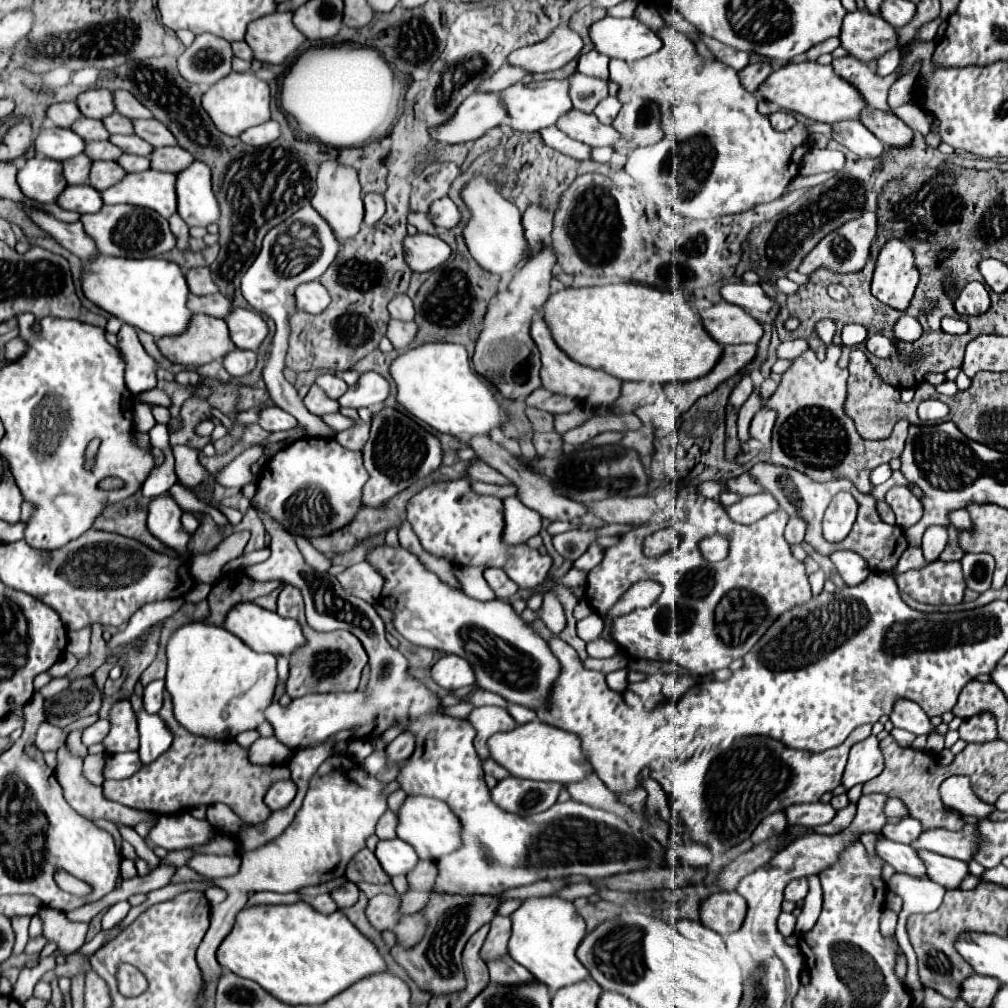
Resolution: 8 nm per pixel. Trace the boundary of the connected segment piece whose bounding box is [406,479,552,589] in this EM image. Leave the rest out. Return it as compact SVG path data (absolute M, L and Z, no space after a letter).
M466 479L424 487L424 491L406 503L406 515L424 551L448 559L458 567L500 567L520 589L532 589L540 585L552 567L552 557L540 555L528 543L518 543L516 547L508 547L508 543L504 543L502 501L498 497L484 497L474 493Z

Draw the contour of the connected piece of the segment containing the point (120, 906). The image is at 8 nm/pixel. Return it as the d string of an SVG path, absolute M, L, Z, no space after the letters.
M120 901L120 903L112 905L112 907L108 909L108 913L102 917L102 929L110 929L110 927L114 927L120 919L126 917L128 911L130 911L130 903L128 903L128 901Z

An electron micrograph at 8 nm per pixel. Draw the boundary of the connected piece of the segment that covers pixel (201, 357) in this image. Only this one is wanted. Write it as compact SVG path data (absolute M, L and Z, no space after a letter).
M196 313L184 335L158 339L156 345L166 359L188 367L220 361L228 351L234 349L232 339L228 335L228 327L222 319Z

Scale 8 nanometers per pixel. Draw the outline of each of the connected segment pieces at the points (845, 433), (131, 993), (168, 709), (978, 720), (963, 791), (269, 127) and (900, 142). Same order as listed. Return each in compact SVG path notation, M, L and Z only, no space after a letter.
M808 349L792 359L792 365L782 375L778 389L766 399L766 407L776 411L776 423L772 431L772 457L770 461L780 467L796 469L808 475L812 481L832 481L848 479L858 491L870 493L870 471L882 463L889 463L901 455L908 436L908 423L896 423L892 435L882 441L862 439L852 419L844 413L846 399L846 379L848 371L836 365L838 355L834 355L834 375L828 363L818 361L814 351Z
M128 963L120 965L120 971L116 971L116 981L118 981L118 991L124 997L138 997L148 989L148 981L144 979L144 975Z
M164 693L164 705L158 713L166 719L170 731L174 733L172 747L160 759L136 771L136 775L124 781L104 781L102 787L106 799L158 815L180 813L182 809L190 811L196 805L224 803L246 823L256 825L268 819L270 809L264 805L264 795L276 777L280 777L280 781L290 779L290 769L286 765L252 765L248 761L248 751L236 741L212 741L188 733L176 723L168 693Z
M982 713L974 719L966 719L960 725L958 733L966 743L988 743L996 739L996 721L990 713Z
M948 777L940 787L940 797L944 805L952 805L952 809L958 809L962 815L986 817L994 811L992 805L980 801L972 793L968 777Z
M272 119L266 121L266 123L262 123L262 125L258 125L258 127L252 127L252 129L244 131L240 135L242 143L256 145L256 147L258 145L268 145L268 143L272 143L278 137L280 137L280 125L276 121L272 121Z
M866 107L864 115L860 115L860 121L868 131L872 131L882 143L890 147L906 147L914 135L904 121L886 111L876 111Z

